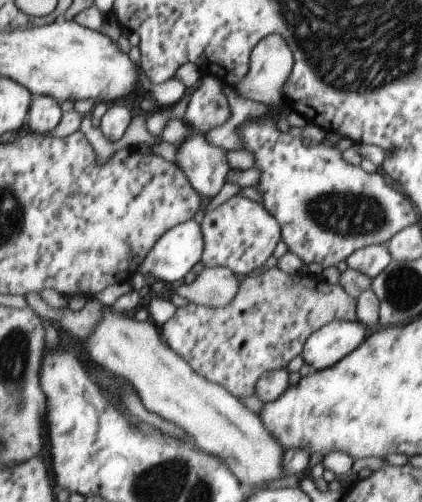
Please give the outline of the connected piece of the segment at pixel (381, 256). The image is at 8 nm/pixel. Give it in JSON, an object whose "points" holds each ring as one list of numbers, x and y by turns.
{"points":[[373,245,353,251,346,259,346,266,375,279,391,262,392,257,388,250,381,245]]}

